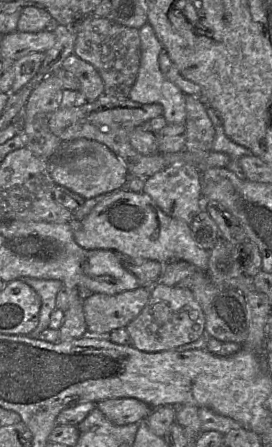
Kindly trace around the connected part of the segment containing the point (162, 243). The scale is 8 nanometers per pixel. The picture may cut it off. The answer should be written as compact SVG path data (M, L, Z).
M123 188L105 195L83 220L73 221L73 232L76 243L87 250L112 250L162 264L184 260L204 272L208 267L210 251L197 244L190 224L165 214L144 192Z

